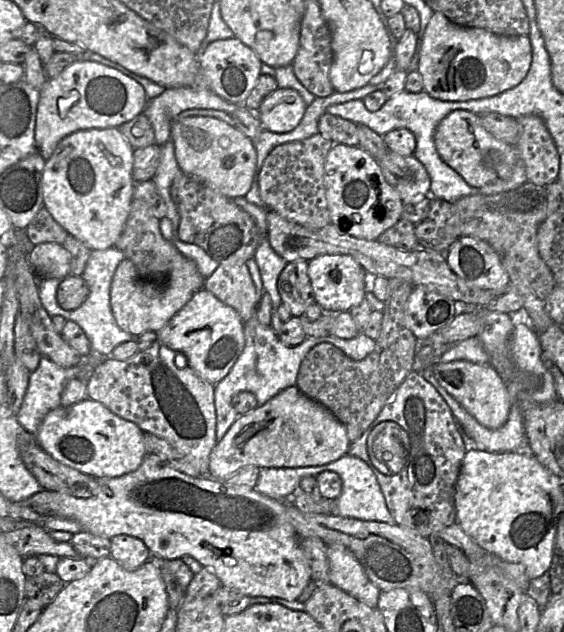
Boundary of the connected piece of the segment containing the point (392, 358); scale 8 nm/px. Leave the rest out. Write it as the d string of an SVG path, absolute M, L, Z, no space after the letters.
M403 279L389 280L389 295L384 302L383 320L376 346L363 360L355 361L332 344L323 343L313 347L303 359L296 380L297 388L308 398L329 410L345 427L350 443L356 441L376 419L383 407L393 398L405 378L414 370L417 339L406 325L405 311L414 286Z

